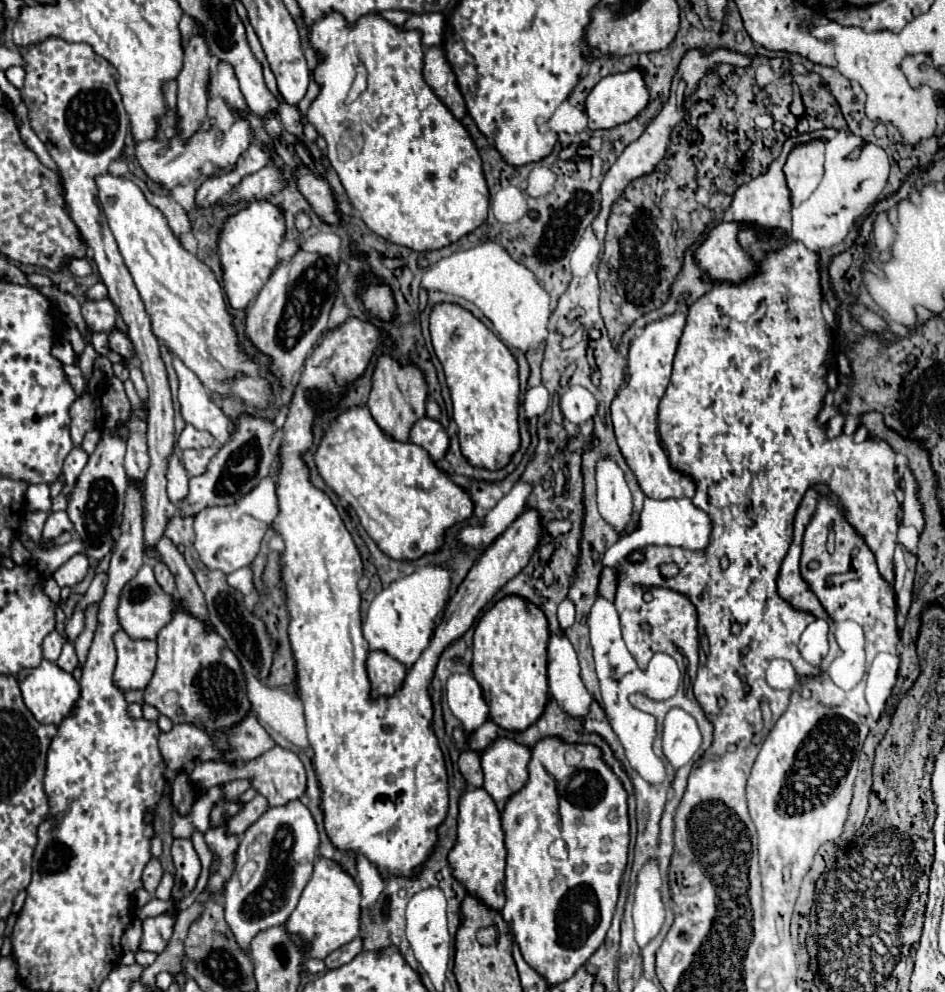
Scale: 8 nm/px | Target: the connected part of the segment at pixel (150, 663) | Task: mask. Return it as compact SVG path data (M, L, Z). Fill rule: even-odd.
M119 630L119 634L115 634L115 647L115 684L124 692L147 686L151 674L155 672L157 642L133 640L125 634L125 630Z

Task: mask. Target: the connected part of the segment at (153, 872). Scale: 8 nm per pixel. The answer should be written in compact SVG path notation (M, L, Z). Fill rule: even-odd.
M155 858L149 860L149 864L143 870L143 888L153 894L155 888L157 888L157 884L159 884L159 880L161 880L161 876L163 876L163 870L161 870L159 860L155 860Z

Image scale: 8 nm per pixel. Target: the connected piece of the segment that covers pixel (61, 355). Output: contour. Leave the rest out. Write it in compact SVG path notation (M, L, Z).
M67 341L54 344L51 353L55 358L59 358L59 362L63 362L63 364L73 364L73 360L75 360L75 352Z

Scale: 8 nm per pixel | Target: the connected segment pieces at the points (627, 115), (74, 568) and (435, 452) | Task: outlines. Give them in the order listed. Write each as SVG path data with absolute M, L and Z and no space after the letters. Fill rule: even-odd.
M629 70L623 74L609 74L601 78L585 100L585 112L589 118L589 130L609 130L623 122L633 120L649 102L649 94L639 70Z
M77 554L69 562L65 562L59 570L55 570L51 576L59 586L75 586L85 578L87 568L89 568L87 558L83 554Z
M421 418L419 422L415 422L409 434L409 440L413 444L419 444L423 450L427 450L433 462L441 460L449 448L447 432L437 420L431 420L431 418Z

